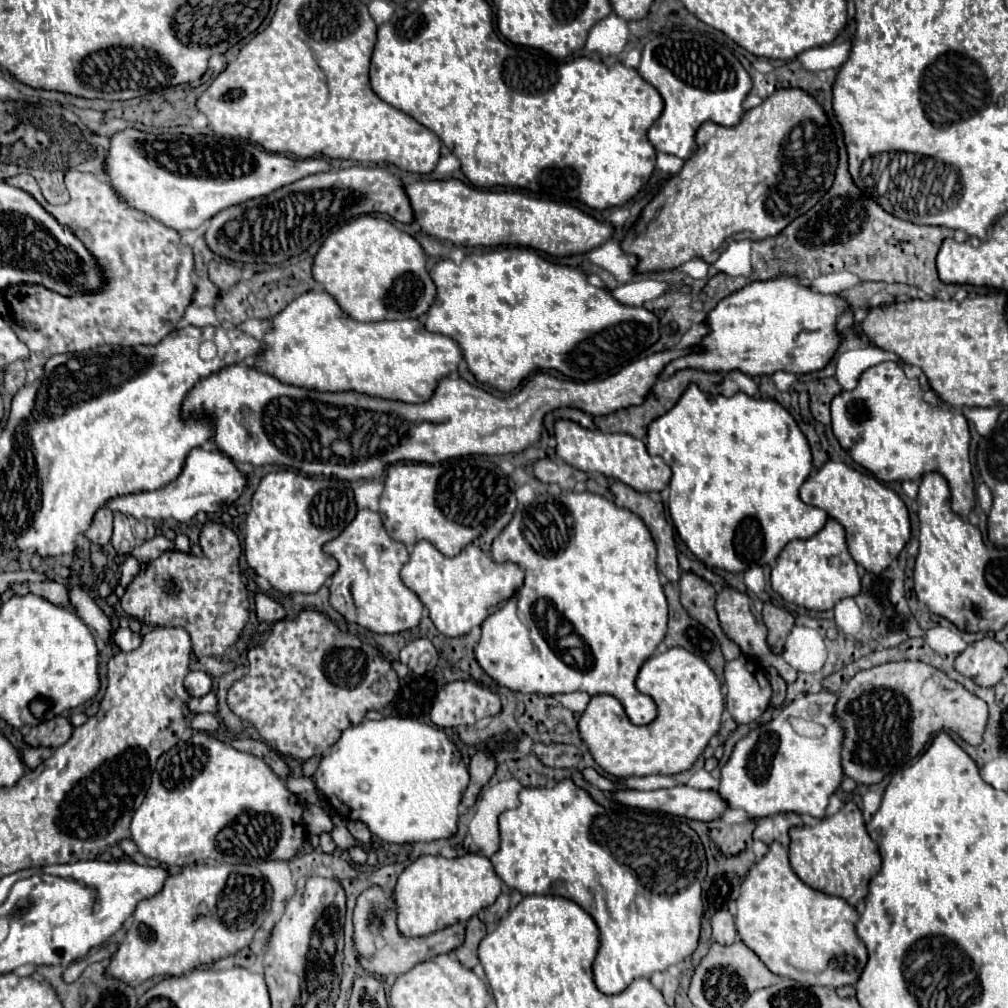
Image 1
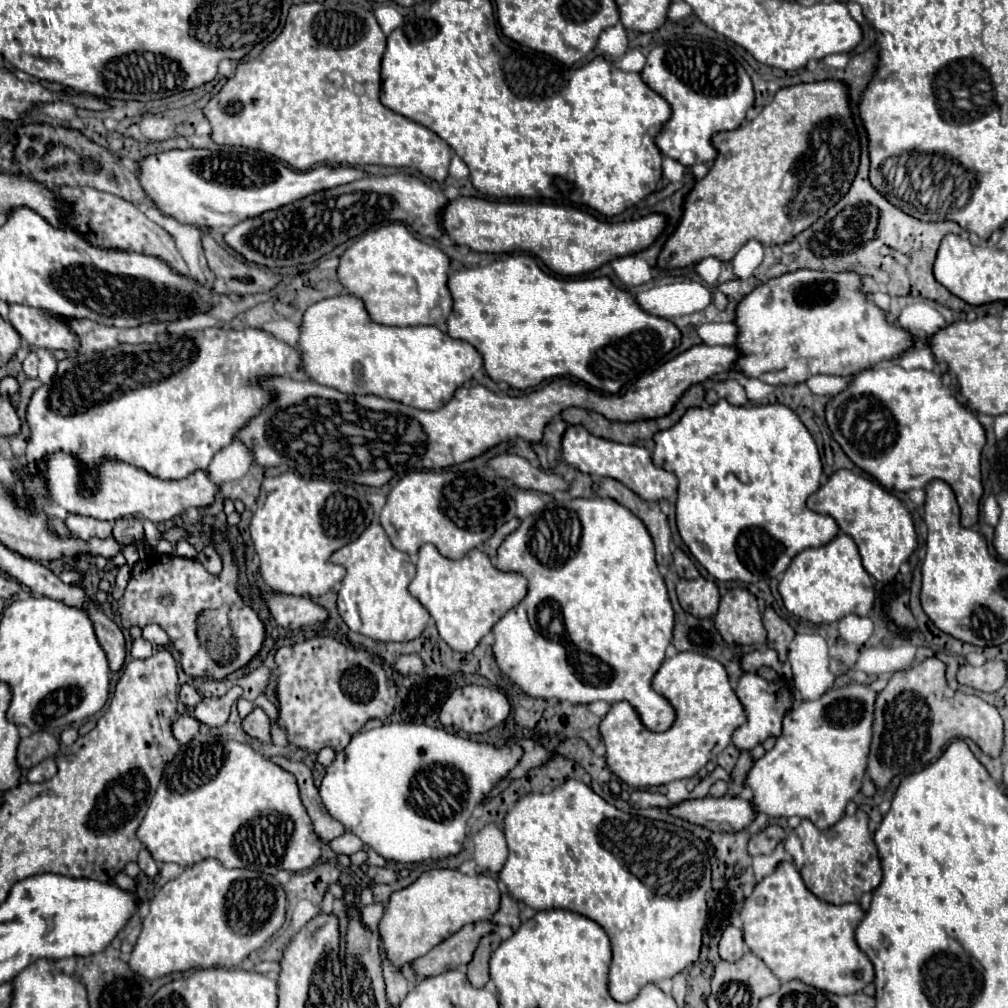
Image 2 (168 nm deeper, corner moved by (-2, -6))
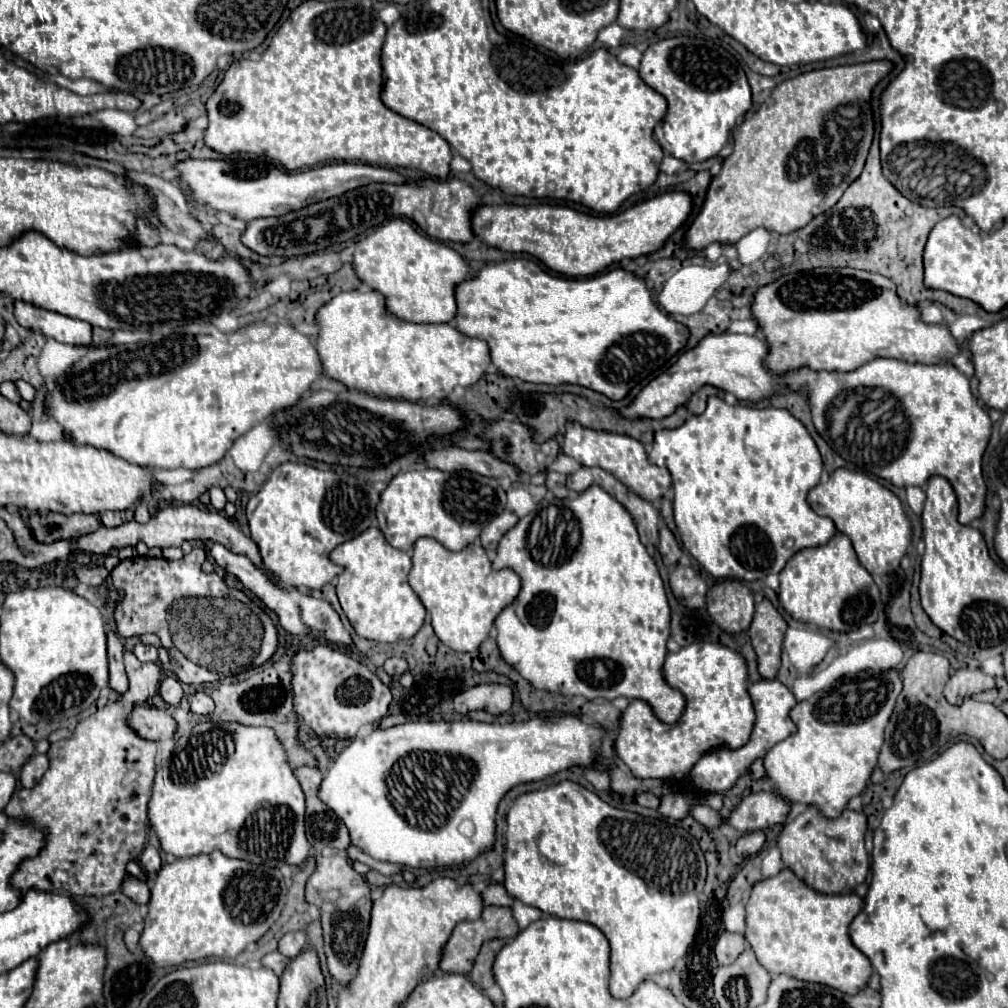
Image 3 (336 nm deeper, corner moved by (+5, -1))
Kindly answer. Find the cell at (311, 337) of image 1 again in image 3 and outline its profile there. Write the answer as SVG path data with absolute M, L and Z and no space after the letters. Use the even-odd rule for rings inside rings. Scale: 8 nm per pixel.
M362 284L355 291L339 293L317 313L319 337L317 353L323 363L325 375L347 385L349 389L359 389L371 395L391 395L401 399L445 399L457 385L471 387L475 385L491 365L489 345L483 339L473 339L455 329L455 325L421 325L409 323L385 307L385 297L371 287Z

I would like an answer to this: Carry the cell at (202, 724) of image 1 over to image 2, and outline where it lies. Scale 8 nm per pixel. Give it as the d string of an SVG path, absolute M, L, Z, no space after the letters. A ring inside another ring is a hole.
M180 716L176 720L176 724L172 726L172 732L174 732L176 740L182 742L182 744L190 742L198 734L198 730L200 730L200 722L192 716Z

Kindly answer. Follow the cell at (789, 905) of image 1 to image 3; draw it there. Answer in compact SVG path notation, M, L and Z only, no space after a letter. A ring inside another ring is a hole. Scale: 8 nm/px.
M783 869L779 875L755 885L745 907L745 939L769 973L785 973L801 981L829 985L843 993L855 995L867 985L873 973L871 961L851 943L849 937L849 925L861 907L863 899L857 893L817 893L797 879L791 869Z

